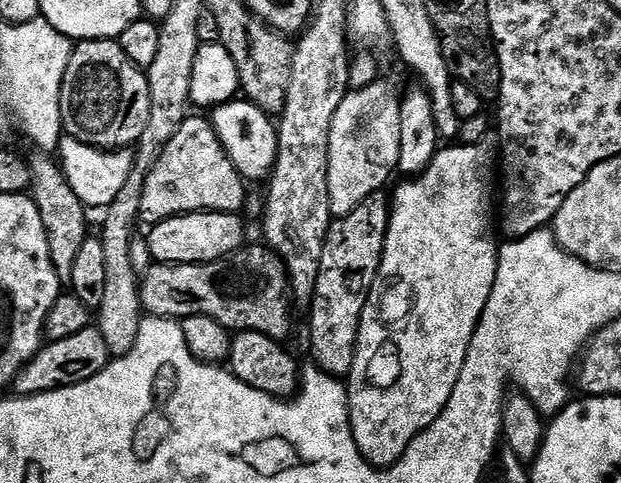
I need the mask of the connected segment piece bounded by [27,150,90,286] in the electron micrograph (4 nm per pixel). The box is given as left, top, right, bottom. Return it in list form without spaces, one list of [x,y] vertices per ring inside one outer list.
[[[33,151],[27,161],[32,175],[30,195],[38,206],[38,214],[42,214],[42,226],[46,226],[46,242],[50,242],[50,262],[54,262],[54,270],[58,274],[61,285],[71,285],[74,274],[74,261],[78,259],[78,250],[82,250],[82,242],[90,238],[88,232],[89,209],[74,194],[74,190],[64,177],[64,170],[49,153]]]

